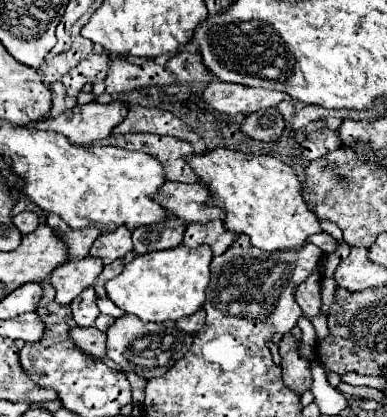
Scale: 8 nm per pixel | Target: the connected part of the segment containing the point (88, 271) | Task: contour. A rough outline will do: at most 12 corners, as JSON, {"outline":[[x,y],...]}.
{"outline":[[68,260],[50,276],[60,304],[94,284],[102,260]]}

